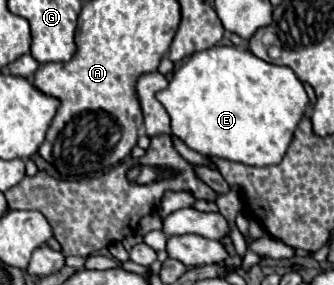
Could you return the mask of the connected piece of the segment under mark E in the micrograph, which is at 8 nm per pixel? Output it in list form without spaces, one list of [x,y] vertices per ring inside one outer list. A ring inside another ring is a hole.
[[[212,46],[208,50],[192,54],[172,76],[168,88],[156,94],[158,102],[170,116],[172,136],[182,140],[188,148],[210,156],[240,162],[246,166],[270,166],[278,164],[288,150],[292,132],[306,112],[308,96],[304,84],[288,66],[276,66],[264,62],[248,50],[236,46]]]

